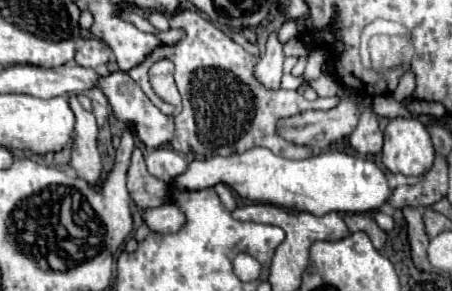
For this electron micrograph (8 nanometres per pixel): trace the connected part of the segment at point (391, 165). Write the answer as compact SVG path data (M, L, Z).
M397 117L387 123L383 165L391 173L401 173L407 177L423 175L431 169L433 159L433 143L425 125L419 119Z

